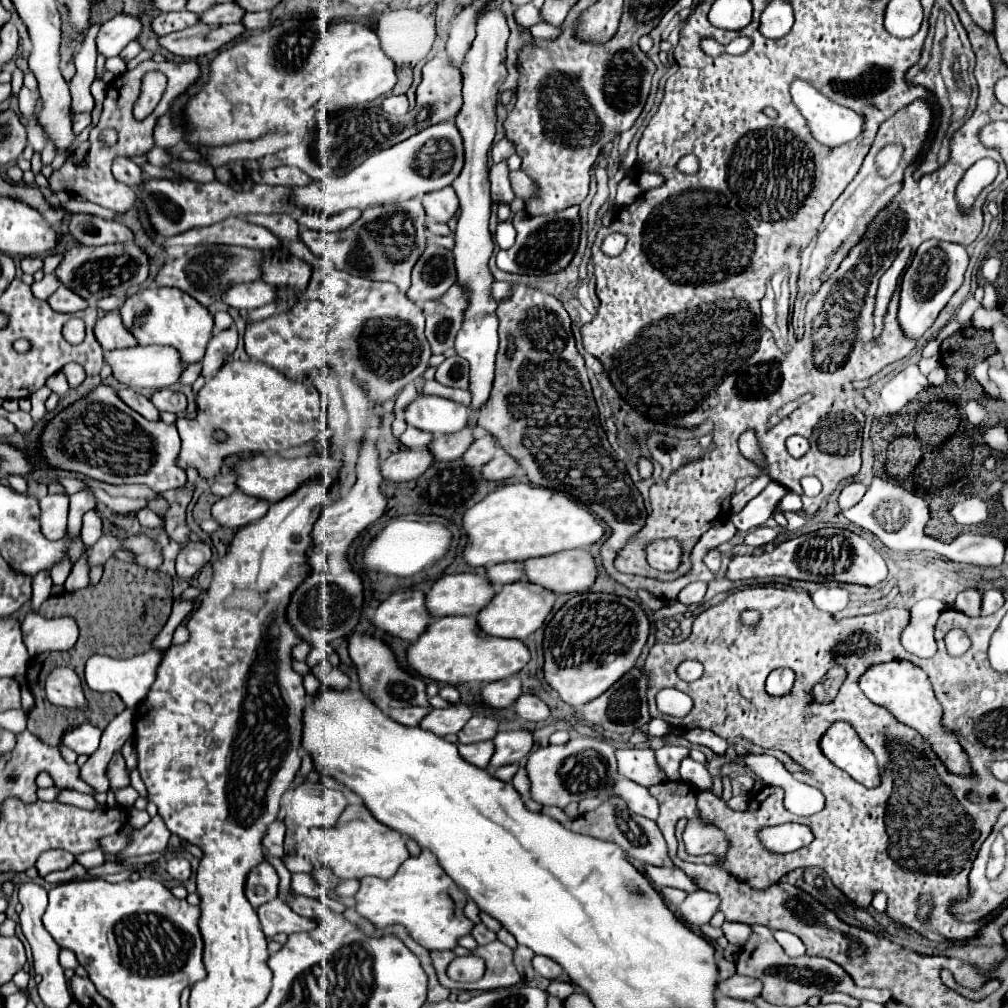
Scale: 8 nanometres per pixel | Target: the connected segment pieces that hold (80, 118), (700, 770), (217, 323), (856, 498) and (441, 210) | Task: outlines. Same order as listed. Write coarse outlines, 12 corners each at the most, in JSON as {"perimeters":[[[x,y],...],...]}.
{"perimeters":[[[91,113],[73,115],[73,133],[91,125]],[[691,757],[681,763],[681,779],[701,791],[711,791],[713,777]],[[226,311],[213,315],[214,331],[219,333],[233,323]],[[863,483],[845,485],[839,507],[851,509],[861,501],[867,487]],[[451,187],[423,197],[429,219],[449,223],[459,209]]]}

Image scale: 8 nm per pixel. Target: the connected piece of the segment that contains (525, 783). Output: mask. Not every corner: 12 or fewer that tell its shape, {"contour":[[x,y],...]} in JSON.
{"contour":[[525,767],[513,777],[513,787],[523,799],[529,799],[529,777]]}

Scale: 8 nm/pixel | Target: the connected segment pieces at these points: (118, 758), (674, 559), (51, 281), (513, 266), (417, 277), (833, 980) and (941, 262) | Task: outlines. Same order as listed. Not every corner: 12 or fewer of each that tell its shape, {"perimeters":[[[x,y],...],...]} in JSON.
{"perimeters":[[[121,751],[109,761],[107,777],[113,791],[129,787],[129,771]],[[677,540],[645,545],[653,569],[675,571],[681,562]],[[55,273],[33,283],[33,293],[47,299],[61,281]],[[579,207],[513,217],[515,245],[497,267],[559,273],[581,239]],[[429,243],[407,297],[439,299],[455,281],[453,253]],[[753,925],[737,973],[761,997],[795,1007],[843,991],[885,1003],[887,989],[857,987],[837,963],[787,957],[769,927]],[[929,239],[903,275],[899,323],[919,339],[963,285],[963,245]]]}

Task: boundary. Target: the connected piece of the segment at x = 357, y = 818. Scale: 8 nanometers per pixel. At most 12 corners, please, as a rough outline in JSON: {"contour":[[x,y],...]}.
{"contour":[[347,805],[337,827],[309,829],[295,853],[341,879],[393,877],[401,833]]}

